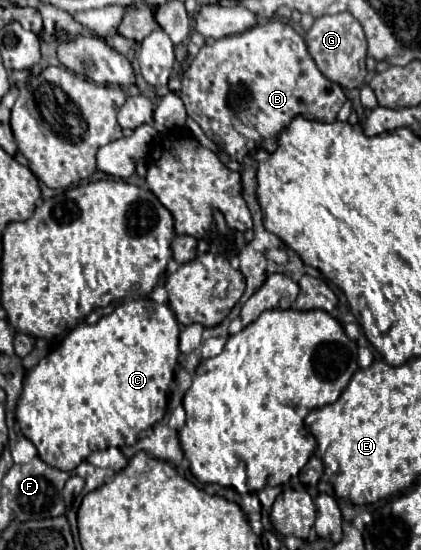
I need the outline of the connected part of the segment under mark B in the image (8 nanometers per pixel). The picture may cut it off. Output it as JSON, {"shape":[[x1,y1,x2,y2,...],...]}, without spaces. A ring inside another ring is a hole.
{"shape":[[278,19,204,45,182,77,180,93,186,113,202,127,206,137,222,145,234,161,242,161,256,147,274,151,276,135,296,115,316,121,334,121,346,101,342,87,318,71,306,51,304,39,288,23],[234,117,254,129,264,141,252,141,238,133,232,123]]}

